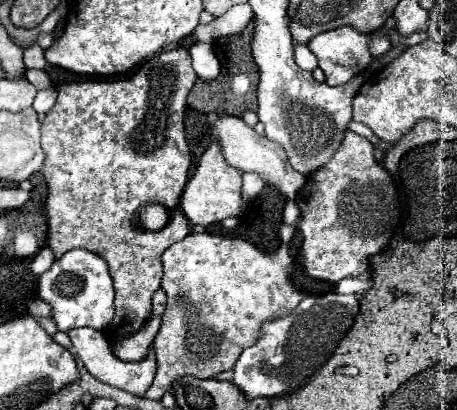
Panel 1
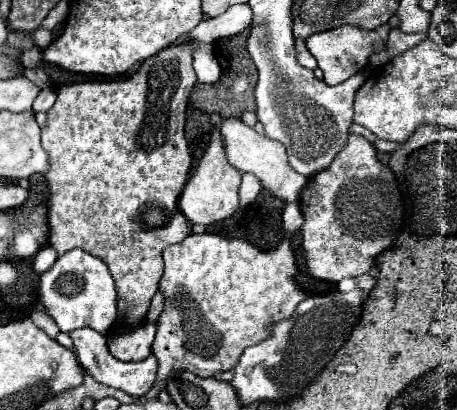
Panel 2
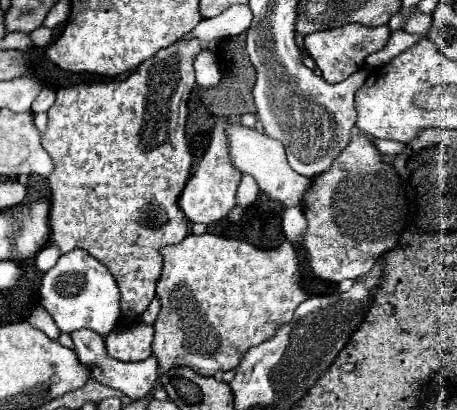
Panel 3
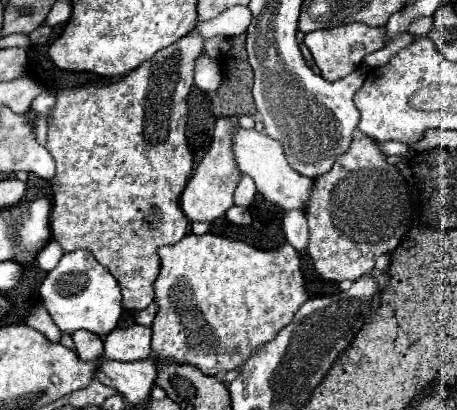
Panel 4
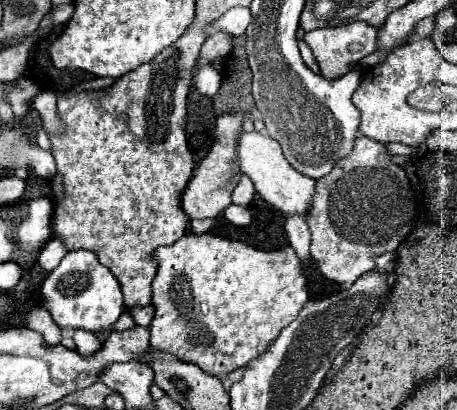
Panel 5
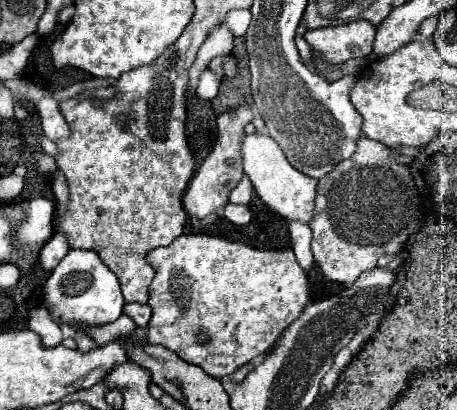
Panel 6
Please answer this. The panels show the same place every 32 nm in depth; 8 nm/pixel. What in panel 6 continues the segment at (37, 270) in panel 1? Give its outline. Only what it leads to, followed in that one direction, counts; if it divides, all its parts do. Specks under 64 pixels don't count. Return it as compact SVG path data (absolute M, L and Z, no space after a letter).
M58 232L44 244L44 248L40 250L40 264L44 270L54 270L58 266L58 262L62 260L62 256L68 252L68 240L64 240L64 236L60 236Z

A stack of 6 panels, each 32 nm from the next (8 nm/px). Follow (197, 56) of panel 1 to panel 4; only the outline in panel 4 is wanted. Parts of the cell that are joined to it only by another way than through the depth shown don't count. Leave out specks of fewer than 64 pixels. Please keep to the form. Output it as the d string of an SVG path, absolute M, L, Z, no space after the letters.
M200 54L196 58L196 86L202 90L202 92L214 92L218 86L220 86L220 68L218 68L218 62L216 58L210 58L208 54Z

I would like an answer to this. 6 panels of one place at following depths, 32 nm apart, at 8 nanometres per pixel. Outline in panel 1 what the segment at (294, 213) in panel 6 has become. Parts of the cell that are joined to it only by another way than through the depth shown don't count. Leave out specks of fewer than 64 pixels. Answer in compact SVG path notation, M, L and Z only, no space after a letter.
M220 114L216 120L210 122L210 132L216 136L220 148L222 148L222 154L224 154L224 160L242 170L242 172L258 172L264 176L264 180L274 186L280 194L284 194L288 200L294 200L298 190L304 186L304 180L306 176L302 174L296 174L296 170L292 170L292 166L288 164L286 156L284 156L284 148L280 148L280 144L276 142L270 142L268 138L256 134L242 118L238 116L230 116L230 114Z

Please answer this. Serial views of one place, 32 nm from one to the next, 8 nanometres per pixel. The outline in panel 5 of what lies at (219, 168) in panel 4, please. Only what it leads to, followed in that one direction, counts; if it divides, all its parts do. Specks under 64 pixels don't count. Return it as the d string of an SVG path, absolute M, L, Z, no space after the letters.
M224 114L216 120L216 134L214 134L214 144L206 158L200 162L196 168L194 176L190 178L184 194L182 194L182 210L188 214L188 218L216 218L222 214L230 204L232 204L232 190L240 182L240 164L236 164L236 132L242 130L242 120L250 118L252 114Z

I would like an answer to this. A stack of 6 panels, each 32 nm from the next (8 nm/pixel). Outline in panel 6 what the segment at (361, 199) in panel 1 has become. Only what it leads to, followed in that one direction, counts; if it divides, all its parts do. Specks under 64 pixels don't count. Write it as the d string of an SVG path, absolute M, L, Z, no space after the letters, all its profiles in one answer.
M362 136L356 152L336 164L336 168L318 180L316 188L316 208L310 222L312 230L312 254L328 280L340 284L352 284L362 272L376 266L378 258L384 254L398 254L422 220L422 198L414 186L414 180L404 164L396 162L396 152L388 146Z

